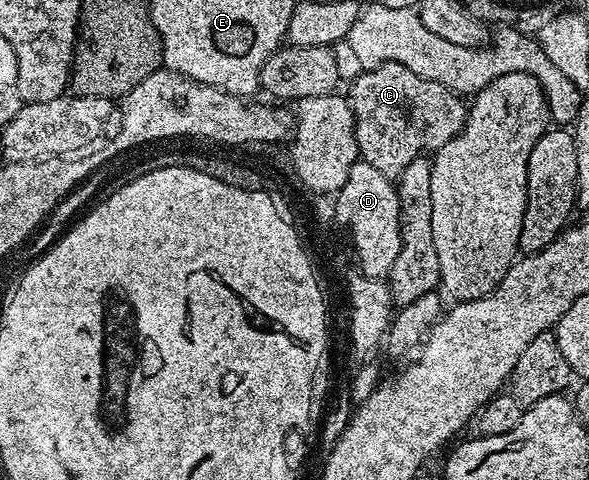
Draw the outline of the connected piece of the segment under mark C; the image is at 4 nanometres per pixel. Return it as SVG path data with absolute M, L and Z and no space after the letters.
M383 63L377 67L369 67L359 72L361 75L346 91L348 104L352 106L354 133L356 144L360 150L359 158L365 163L374 165L378 173L389 177L399 177L410 161L421 158L425 153L435 153L439 147L446 145L464 128L466 103L455 91L444 87L438 81L430 81L426 77L418 77L418 73L410 73L406 65Z

